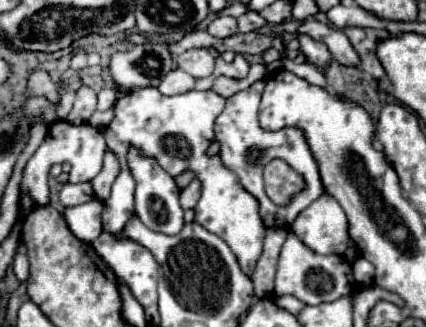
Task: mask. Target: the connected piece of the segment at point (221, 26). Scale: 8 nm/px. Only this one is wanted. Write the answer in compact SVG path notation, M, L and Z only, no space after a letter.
M219 16L219 18L215 18L215 20L209 24L207 32L209 32L211 36L215 36L215 38L233 36L233 34L237 34L237 20L231 18L231 16Z

